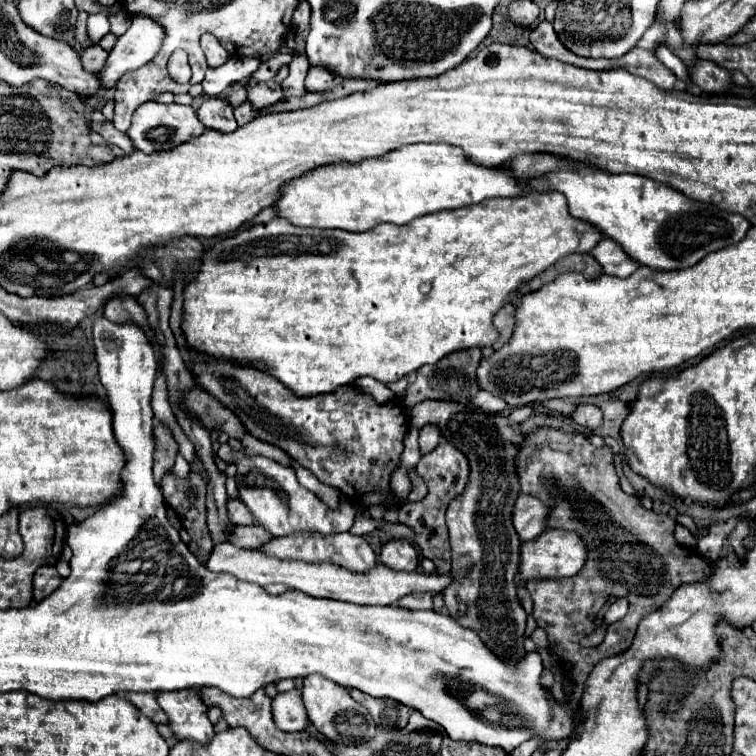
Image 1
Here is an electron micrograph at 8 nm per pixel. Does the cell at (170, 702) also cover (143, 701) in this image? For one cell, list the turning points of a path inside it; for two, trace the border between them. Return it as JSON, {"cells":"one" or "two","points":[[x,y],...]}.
{"cells":"two","points":[[157,694],[157,703],[159,703],[161,709],[163,709],[163,711],[167,714],[169,720],[168,724]]}

